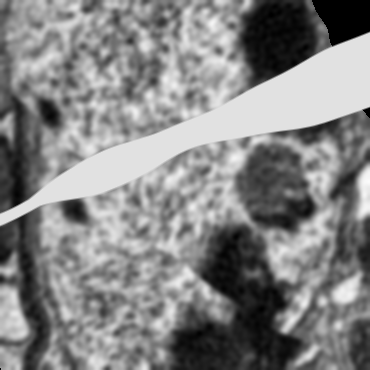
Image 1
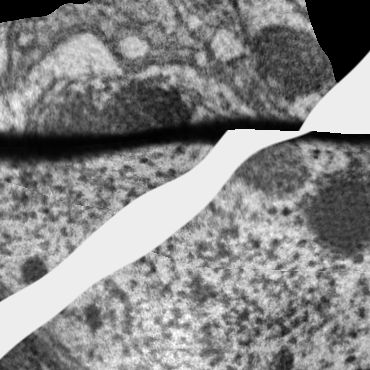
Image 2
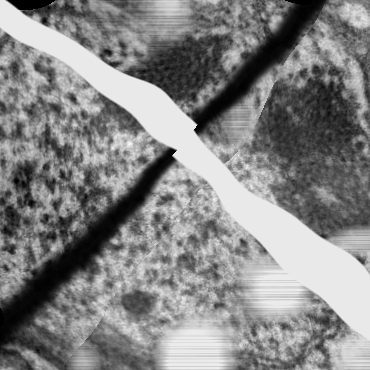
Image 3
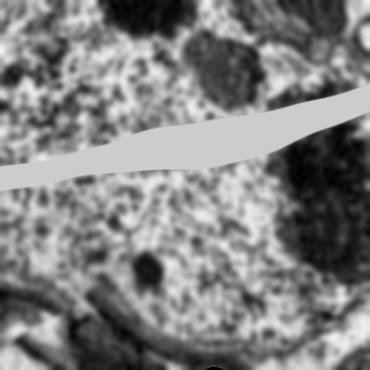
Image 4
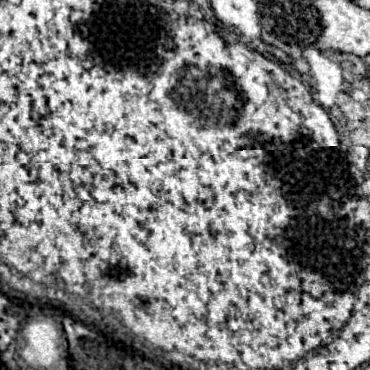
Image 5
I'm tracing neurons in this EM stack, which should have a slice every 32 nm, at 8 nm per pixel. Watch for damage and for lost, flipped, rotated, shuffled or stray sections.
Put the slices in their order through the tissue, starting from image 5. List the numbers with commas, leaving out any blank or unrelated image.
5, 1, 2, 4, 3

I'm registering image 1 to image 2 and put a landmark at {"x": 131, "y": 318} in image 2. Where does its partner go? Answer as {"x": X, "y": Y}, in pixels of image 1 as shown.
{"x": 80, "y": 89}

